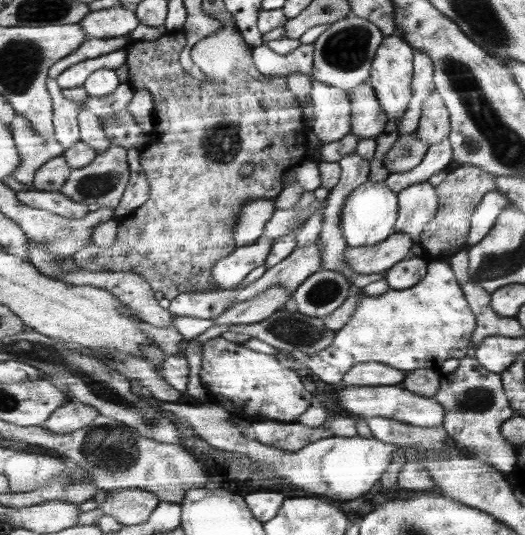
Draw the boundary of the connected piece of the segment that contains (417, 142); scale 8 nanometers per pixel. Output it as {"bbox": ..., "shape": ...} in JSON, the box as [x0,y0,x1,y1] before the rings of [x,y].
{"bbox":[384,131,429,173],"shape":[[[416,131],[400,135],[393,144],[392,148],[390,148],[389,152],[386,152],[386,155],[384,156],[384,168],[386,168],[386,170],[388,170],[390,173],[406,173],[409,170],[412,170],[415,166],[418,166],[418,164],[423,161],[428,147],[429,144],[427,142],[424,142],[417,137]]]}

